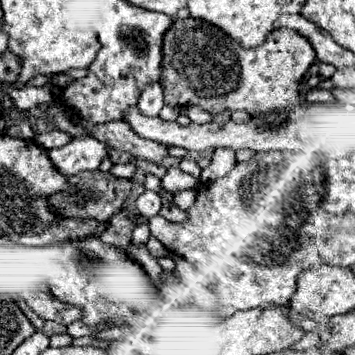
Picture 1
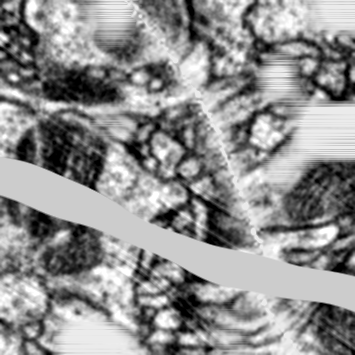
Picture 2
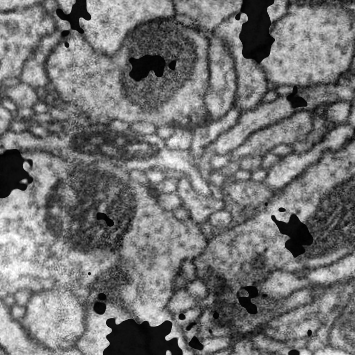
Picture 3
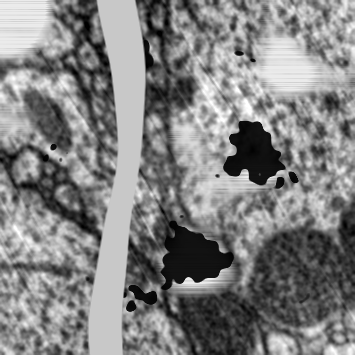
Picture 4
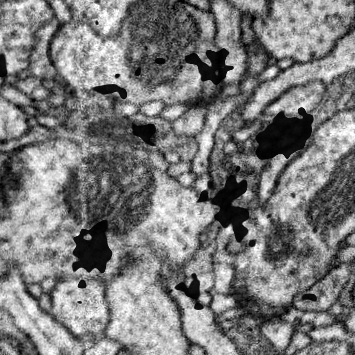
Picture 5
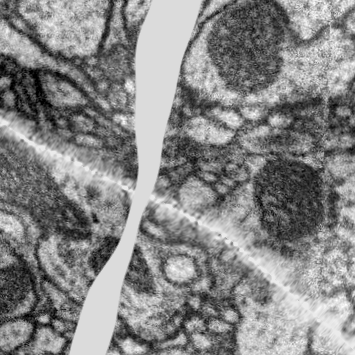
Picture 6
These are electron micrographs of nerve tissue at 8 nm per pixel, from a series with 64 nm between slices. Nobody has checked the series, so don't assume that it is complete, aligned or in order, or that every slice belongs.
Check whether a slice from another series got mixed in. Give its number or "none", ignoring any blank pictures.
4

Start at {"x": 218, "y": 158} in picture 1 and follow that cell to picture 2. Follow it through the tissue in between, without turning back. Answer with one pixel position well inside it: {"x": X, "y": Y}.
{"x": 117, "y": 133}

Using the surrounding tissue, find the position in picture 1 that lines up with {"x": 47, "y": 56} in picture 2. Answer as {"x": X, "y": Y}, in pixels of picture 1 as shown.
{"x": 290, "y": 95}

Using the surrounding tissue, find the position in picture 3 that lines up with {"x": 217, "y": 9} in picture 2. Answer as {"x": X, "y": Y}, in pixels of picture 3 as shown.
{"x": 233, "y": 49}

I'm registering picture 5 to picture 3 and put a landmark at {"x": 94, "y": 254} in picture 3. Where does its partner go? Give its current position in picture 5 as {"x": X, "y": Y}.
{"x": 116, "y": 241}

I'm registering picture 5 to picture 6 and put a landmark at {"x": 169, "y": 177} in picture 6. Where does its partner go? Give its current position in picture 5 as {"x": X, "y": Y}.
{"x": 224, "y": 169}

